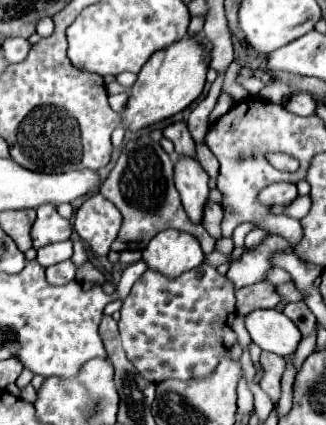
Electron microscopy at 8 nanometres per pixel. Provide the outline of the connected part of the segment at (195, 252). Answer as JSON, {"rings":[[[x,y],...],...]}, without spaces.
{"rings":[[[164,229],[142,251],[142,259],[150,269],[168,277],[178,277],[204,263],[204,251],[194,235],[178,229]]]}

